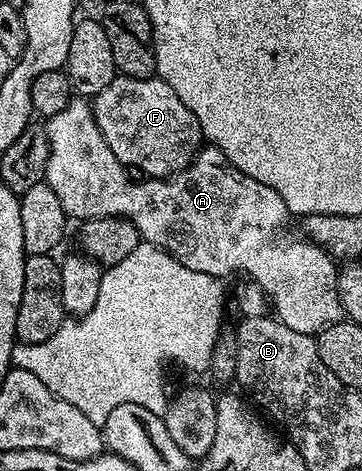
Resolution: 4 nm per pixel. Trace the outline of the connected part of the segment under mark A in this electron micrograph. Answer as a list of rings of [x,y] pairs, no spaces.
[[[71,99],[60,114],[45,121],[44,127],[50,147],[45,183],[56,190],[56,198],[60,198],[60,206],[64,206],[67,217],[74,219],[75,216],[75,221],[81,222],[121,216],[136,226],[145,243],[163,248],[169,256],[175,256],[181,264],[188,266],[188,270],[219,278],[227,278],[233,272],[247,272],[250,275],[247,277],[262,287],[273,315],[288,326],[288,330],[317,337],[326,328],[343,323],[344,313],[338,293],[340,268],[335,257],[319,248],[313,240],[293,236],[286,225],[288,213],[280,194],[276,194],[272,186],[264,186],[264,182],[256,182],[256,178],[232,166],[219,148],[203,147],[192,164],[169,178],[142,178],[137,184],[126,165],[112,154],[112,146],[104,142],[94,109],[85,99]]]

